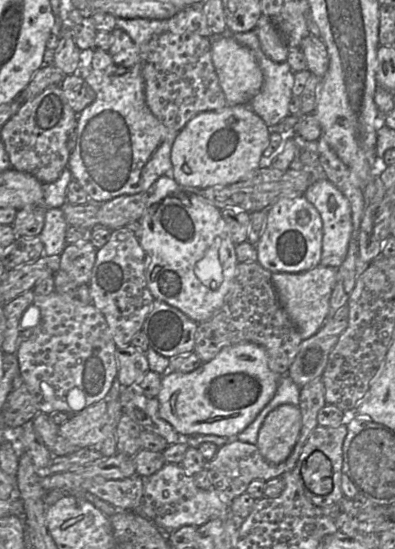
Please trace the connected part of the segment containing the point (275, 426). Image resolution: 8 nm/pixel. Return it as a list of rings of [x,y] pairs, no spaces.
[[[282,404],[268,413],[259,430],[257,447],[273,464],[284,462],[294,449],[302,428],[298,406]]]

